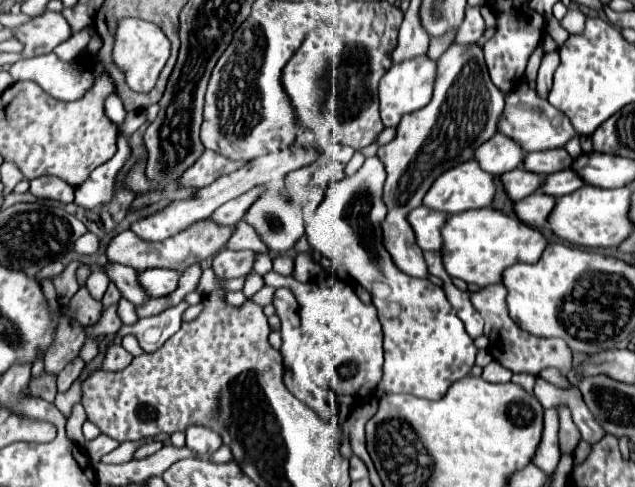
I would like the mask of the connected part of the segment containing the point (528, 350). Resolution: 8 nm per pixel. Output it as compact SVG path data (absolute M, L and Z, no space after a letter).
M501 283L489 285L489 287L485 287L485 289L469 295L473 307L485 319L485 335L489 337L489 347L487 349L489 349L491 357L495 361L499 361L503 367L511 369L513 373L531 373L531 375L537 375L541 369L547 369L547 367L557 367L563 375L567 375L569 371L573 371L571 349L565 345L565 341L563 339L541 339L541 337L535 337L531 333L525 333L509 317L507 305L505 305L505 297L507 297L507 289Z

